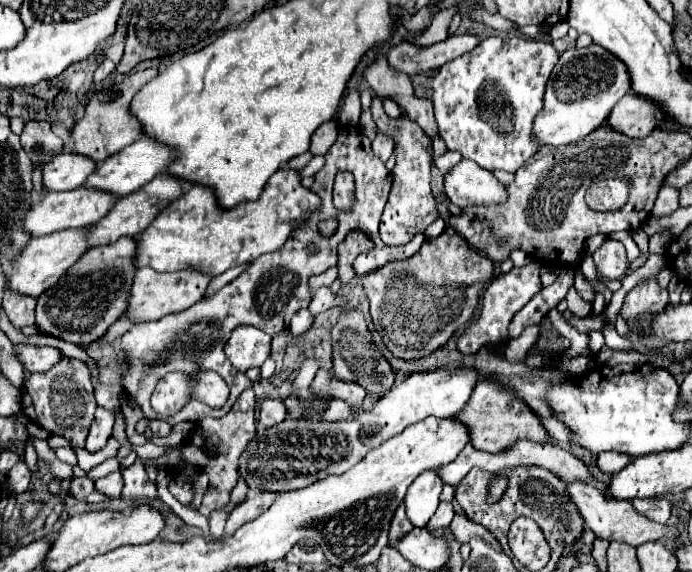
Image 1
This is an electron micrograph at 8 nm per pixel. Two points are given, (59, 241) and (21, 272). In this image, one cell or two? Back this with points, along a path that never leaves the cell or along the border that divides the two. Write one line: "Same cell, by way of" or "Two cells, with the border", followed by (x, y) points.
Same cell, by way of (34, 249)

